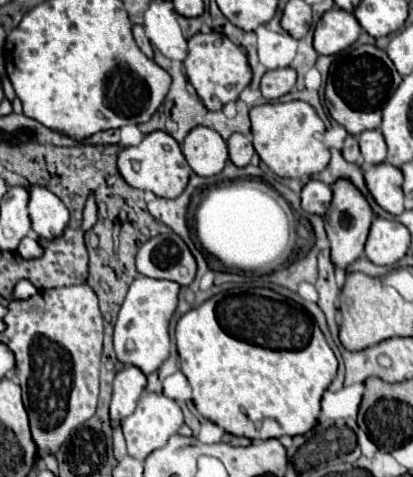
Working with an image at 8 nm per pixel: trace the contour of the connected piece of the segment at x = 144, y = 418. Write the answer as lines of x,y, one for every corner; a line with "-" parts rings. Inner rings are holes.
143,393
139,405
133,415
123,421
123,435
127,441
127,453
139,461
143,461
151,451
163,447
171,435
179,431
183,425
183,413
175,401
169,401
163,393

